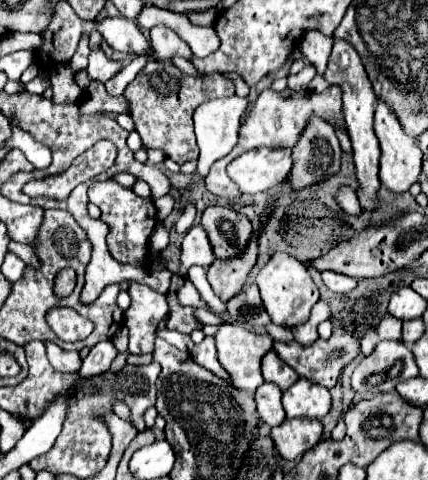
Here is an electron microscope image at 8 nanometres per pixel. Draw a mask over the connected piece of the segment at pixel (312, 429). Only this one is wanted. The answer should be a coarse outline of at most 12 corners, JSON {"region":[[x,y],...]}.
{"region":[[283,420],[271,440],[283,460],[295,460],[321,440],[323,424]]}

